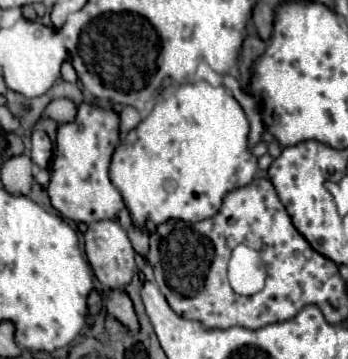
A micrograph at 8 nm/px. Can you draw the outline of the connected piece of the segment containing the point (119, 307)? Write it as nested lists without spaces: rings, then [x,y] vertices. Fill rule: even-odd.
[[[121,289],[107,291],[105,293],[105,309],[107,309],[109,317],[117,319],[121,325],[127,327],[129,335],[139,333],[139,321],[137,321],[135,309],[133,309],[133,301],[125,291],[121,291]]]

